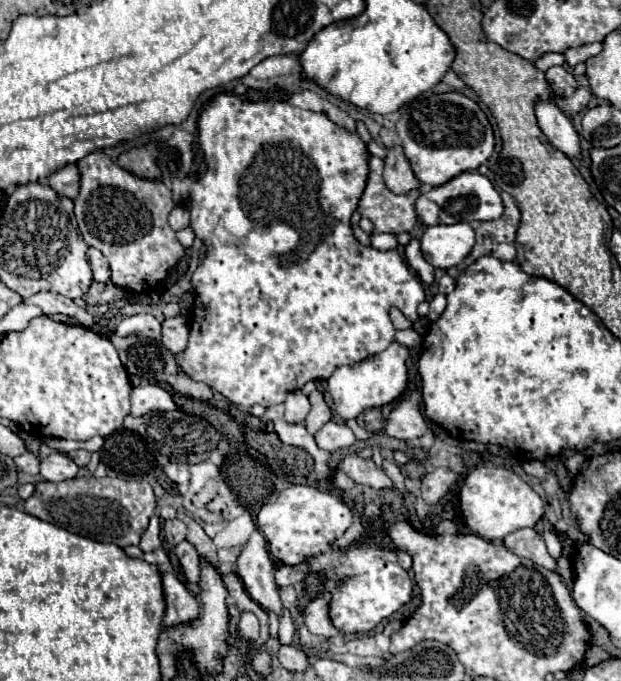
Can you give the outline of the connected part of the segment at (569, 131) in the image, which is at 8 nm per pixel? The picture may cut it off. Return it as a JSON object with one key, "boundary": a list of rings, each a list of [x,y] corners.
{"boundary":[[[539,102],[535,106],[535,114],[539,128],[555,148],[565,156],[569,156],[571,160],[581,160],[579,134],[575,132],[569,118],[551,102]]]}

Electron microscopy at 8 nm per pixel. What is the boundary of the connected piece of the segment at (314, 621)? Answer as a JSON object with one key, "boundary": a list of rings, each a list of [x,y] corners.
{"boundary":[[[323,594],[321,598],[309,602],[309,606],[305,608],[303,614],[305,614],[305,626],[309,628],[311,634],[323,636],[323,638],[333,638],[339,634],[339,630],[329,620],[327,602],[329,602],[329,594]]]}

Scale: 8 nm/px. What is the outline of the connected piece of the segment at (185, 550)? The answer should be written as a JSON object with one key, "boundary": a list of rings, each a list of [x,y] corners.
{"boundary":[[[183,540],[181,544],[177,544],[175,548],[177,558],[181,562],[181,568],[185,572],[185,578],[189,584],[197,584],[199,582],[199,554],[193,548],[193,544],[189,544],[187,540]]]}

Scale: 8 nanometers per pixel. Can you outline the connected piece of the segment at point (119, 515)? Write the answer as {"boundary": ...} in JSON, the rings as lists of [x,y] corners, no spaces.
{"boundary":[[[83,476],[65,482],[39,482],[35,494],[25,502],[25,510],[45,522],[59,524],[69,532],[87,536],[119,548],[137,546],[155,512],[155,494],[149,482]]]}

